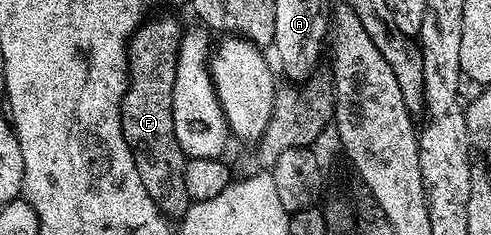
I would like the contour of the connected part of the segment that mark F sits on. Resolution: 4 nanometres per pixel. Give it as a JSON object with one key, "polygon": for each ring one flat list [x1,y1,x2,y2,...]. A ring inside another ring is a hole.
{"polygon":[[152,17,142,21,129,38,129,86,121,100,121,130,147,195,166,217,180,219,191,208,191,202,183,179,187,158,179,147,179,139,175,139,171,95,175,91,175,63,183,25,173,17]]}

